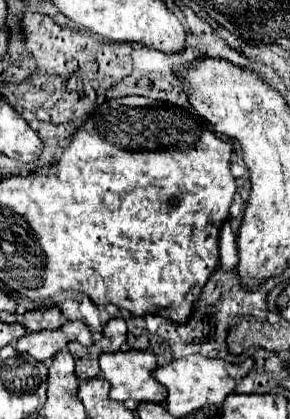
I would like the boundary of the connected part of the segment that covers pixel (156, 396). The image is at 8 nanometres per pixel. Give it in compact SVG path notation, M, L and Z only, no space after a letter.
M119 351L119 353L105 353L99 359L101 363L101 373L103 377L111 383L111 393L109 397L113 397L115 401L153 401L153 403L163 403L167 399L167 391L165 387L153 377L153 371L157 367L157 357L149 351Z

